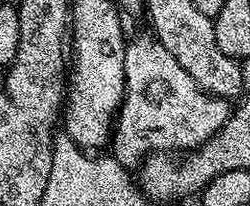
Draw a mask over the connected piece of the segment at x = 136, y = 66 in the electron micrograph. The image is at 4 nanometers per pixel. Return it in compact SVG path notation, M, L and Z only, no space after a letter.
M150 33L128 41L125 45L125 88L123 102L118 114L113 118L113 129L109 143L110 157L117 159L122 166L135 168L152 152L186 152L195 150L205 140L209 140L218 130L223 129L233 109L226 98L217 98L200 90L193 76L173 60L173 52L165 48L158 38Z

